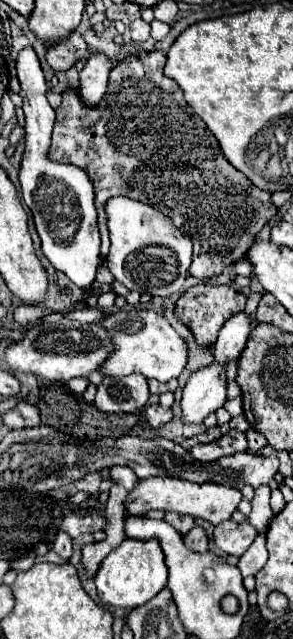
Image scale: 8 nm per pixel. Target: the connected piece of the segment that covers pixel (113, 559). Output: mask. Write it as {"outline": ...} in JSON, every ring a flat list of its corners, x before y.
{"outline":[[125,539,113,553,103,559,99,573,95,575,97,595,105,607,121,607,131,611,135,607,145,605,167,585,167,567,163,561,163,551,155,539,137,541]]}

